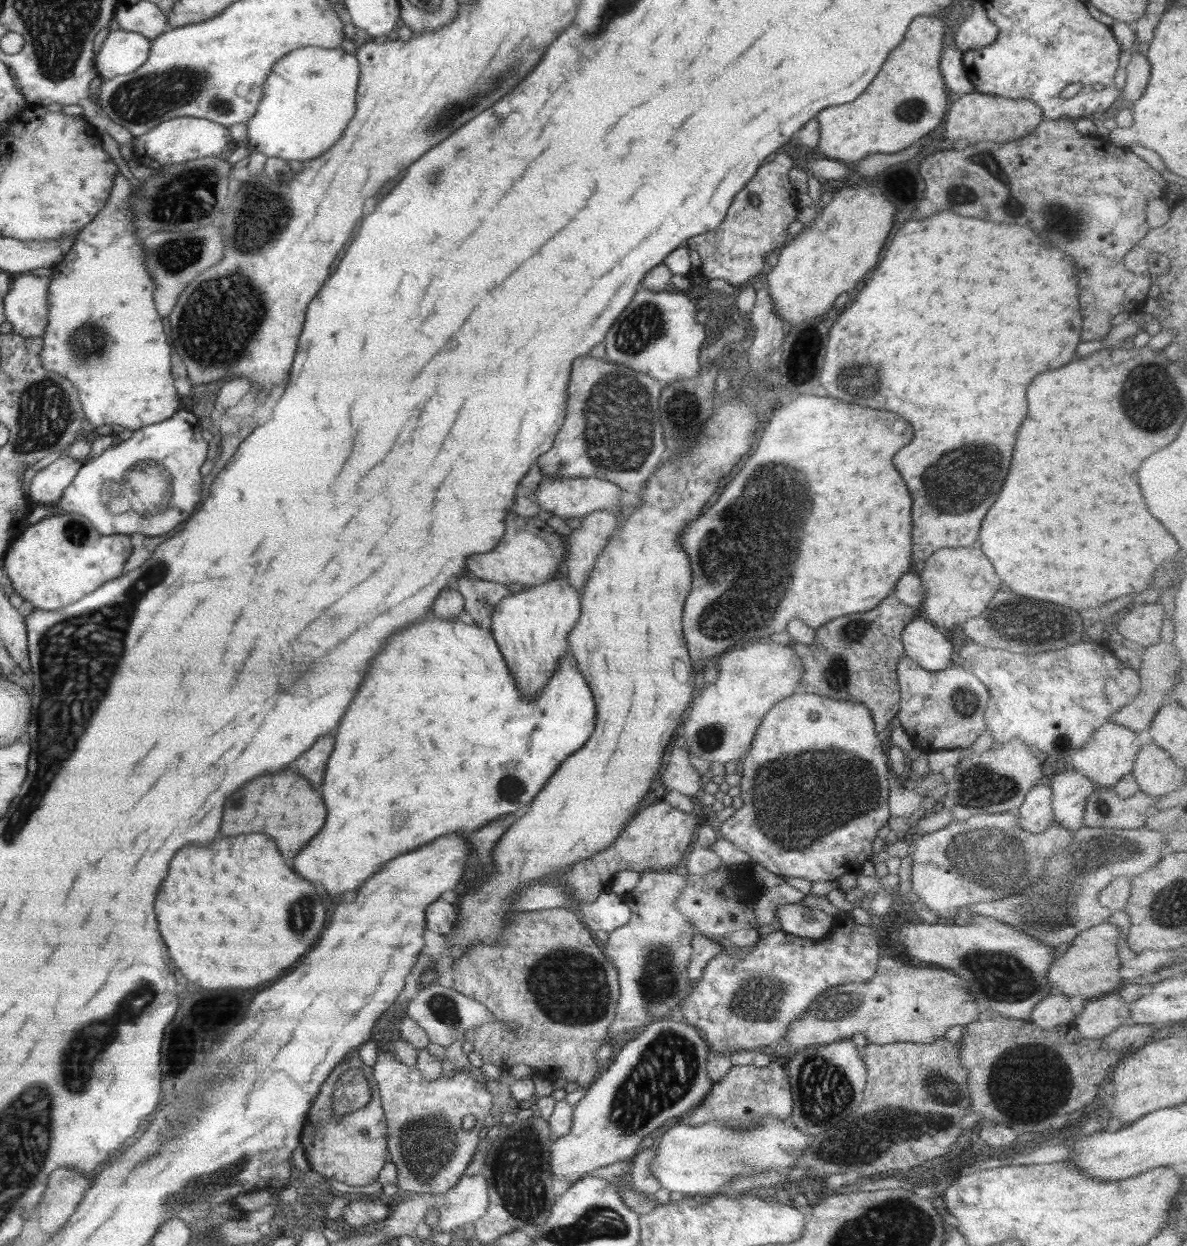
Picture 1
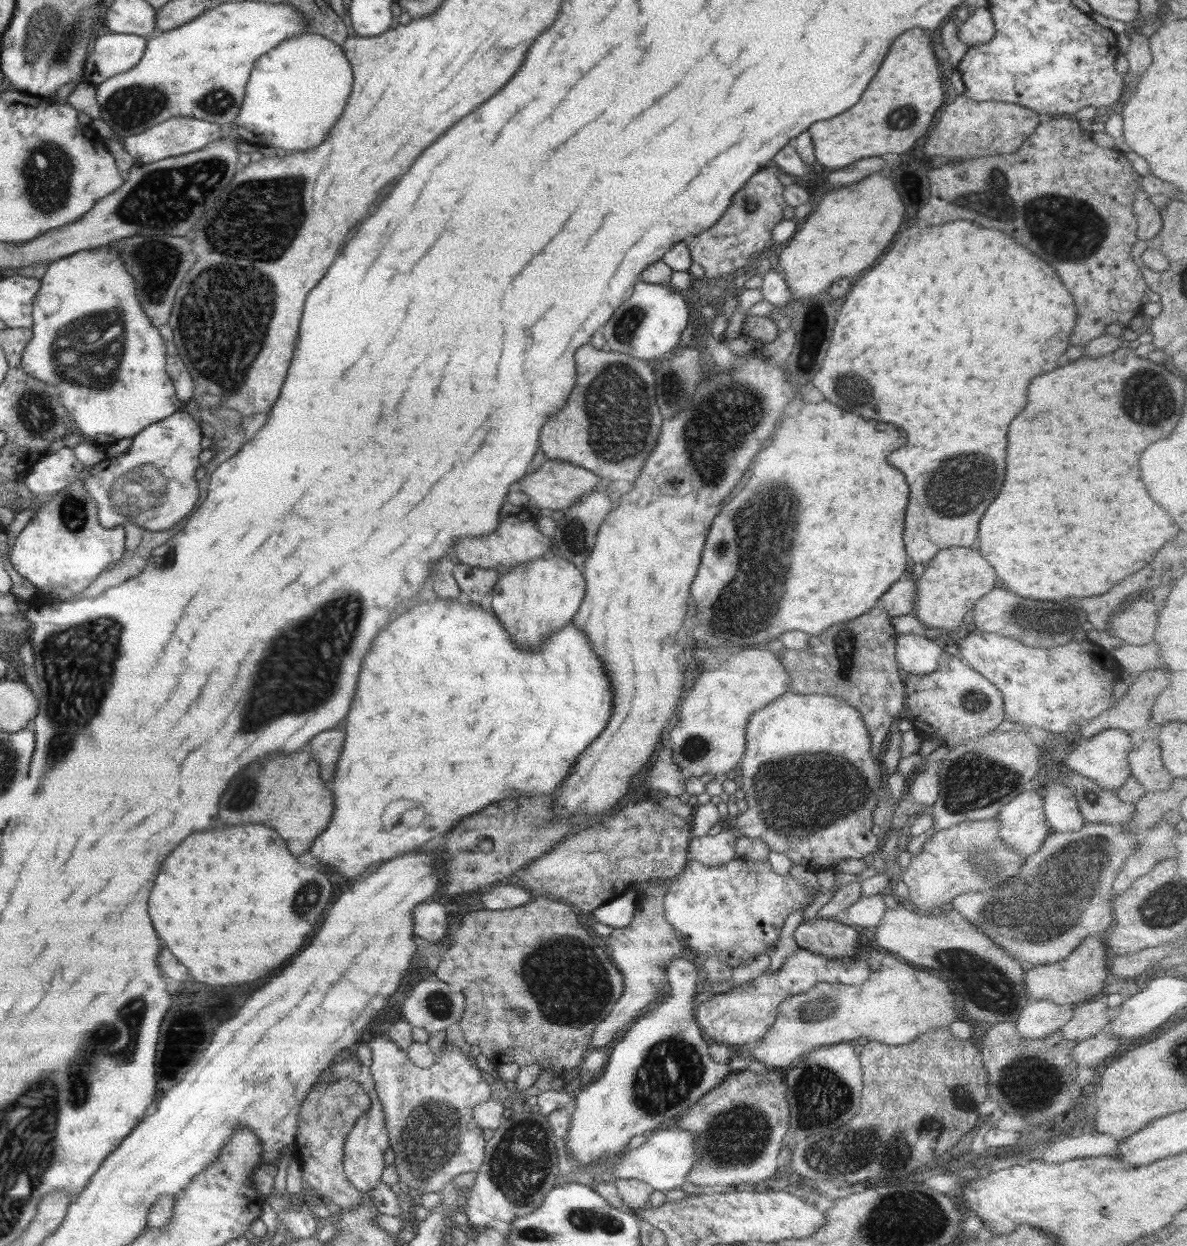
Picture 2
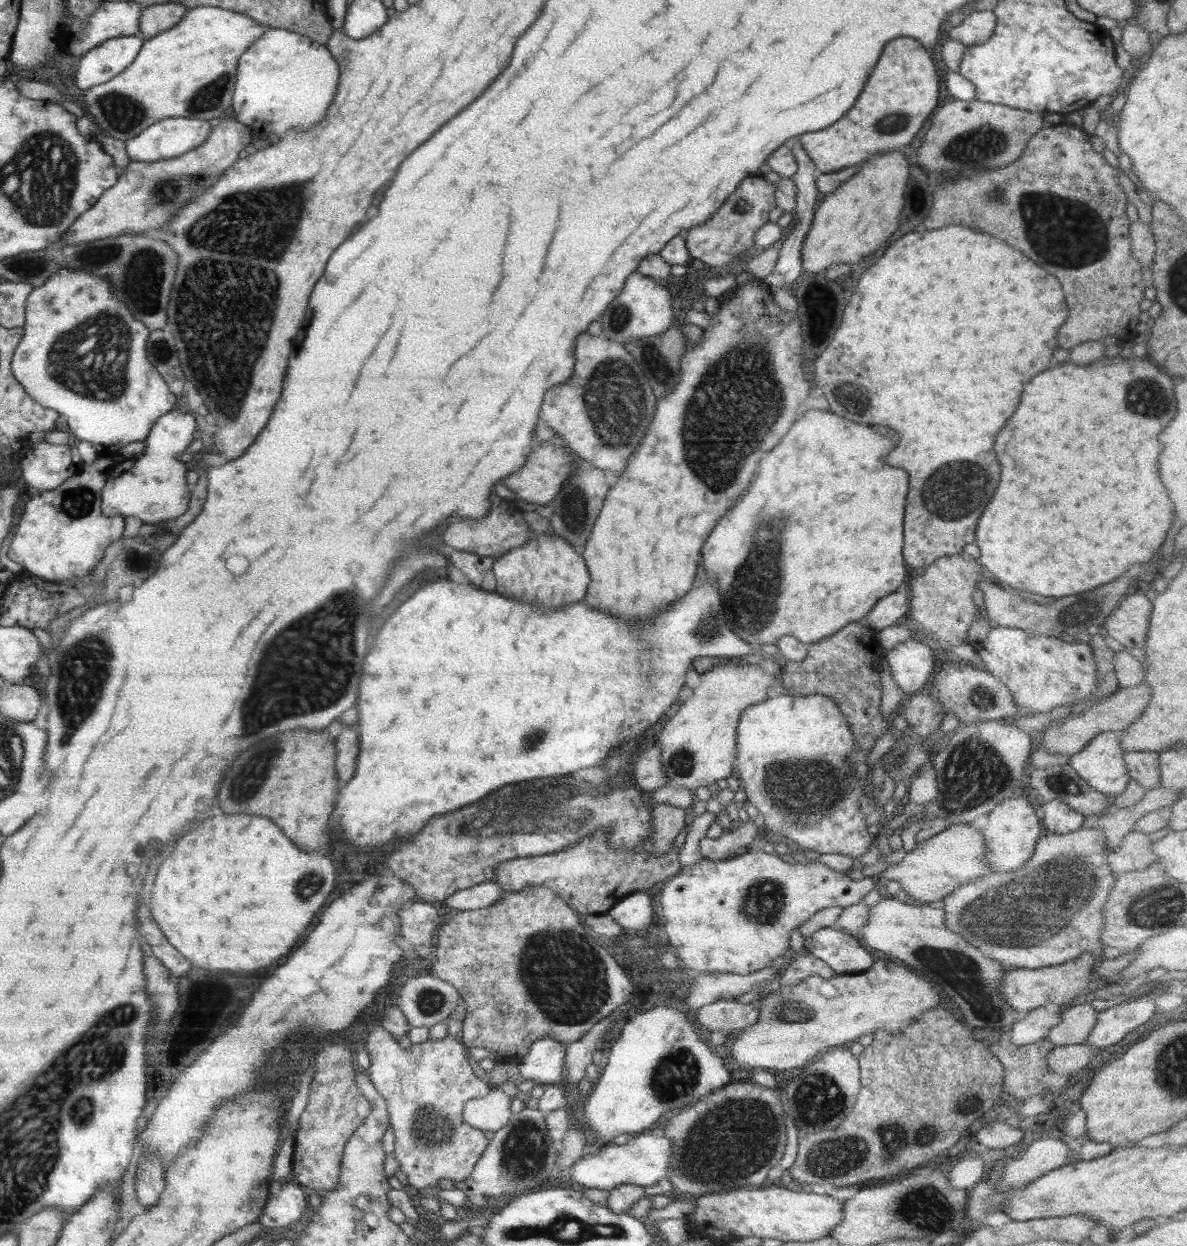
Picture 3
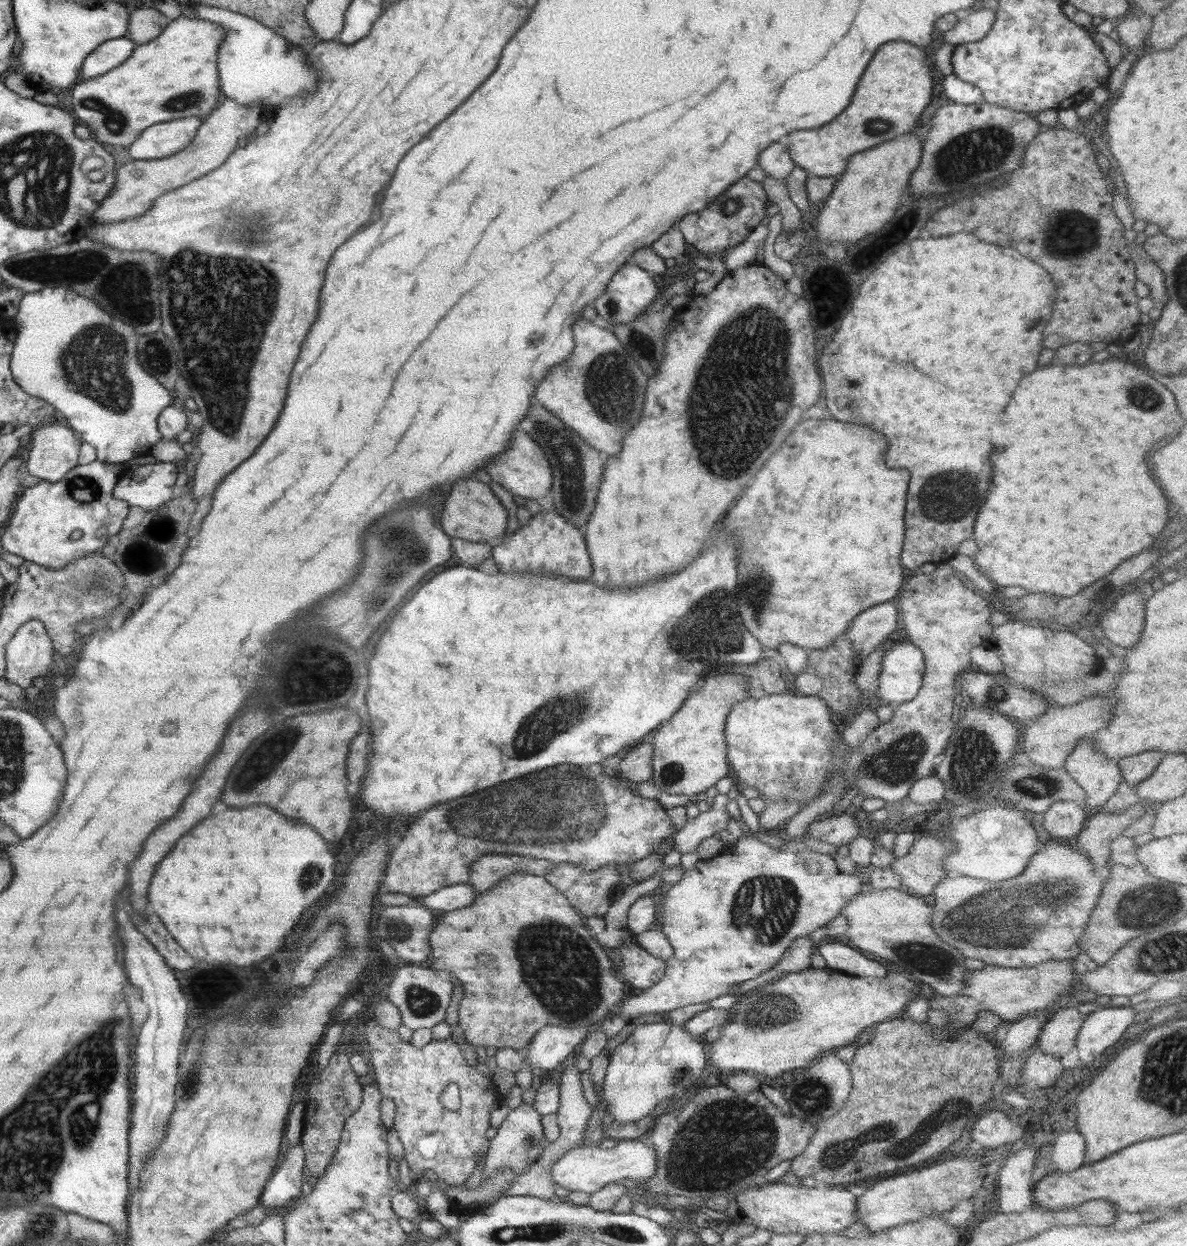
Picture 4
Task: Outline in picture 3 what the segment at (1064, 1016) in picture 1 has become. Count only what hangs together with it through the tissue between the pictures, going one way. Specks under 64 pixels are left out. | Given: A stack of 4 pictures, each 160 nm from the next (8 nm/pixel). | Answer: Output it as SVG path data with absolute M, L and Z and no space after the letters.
M1043 1006L1033 1008L1021 1015L1011 1027L1011 1041L1016 1046L1034 1044L1046 1039L1050 1030L1058 1026L1060 1021L1062 1018L1058 1013L1050 1013Z

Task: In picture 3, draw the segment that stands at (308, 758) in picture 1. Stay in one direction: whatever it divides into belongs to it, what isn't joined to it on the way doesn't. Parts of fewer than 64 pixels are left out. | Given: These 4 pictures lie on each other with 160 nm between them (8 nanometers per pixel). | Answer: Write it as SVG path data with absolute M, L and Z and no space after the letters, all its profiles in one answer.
M348 726L335 737L336 776L348 782L354 776L354 766L359 753L359 733L356 727Z

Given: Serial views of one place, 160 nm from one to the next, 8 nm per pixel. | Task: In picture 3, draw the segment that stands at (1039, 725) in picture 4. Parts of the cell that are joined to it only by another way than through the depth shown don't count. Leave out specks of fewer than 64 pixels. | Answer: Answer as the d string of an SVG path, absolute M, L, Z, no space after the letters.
M1146 684L1130 688L1128 692L1124 688L1116 690L1110 698L1106 698L1106 700L1102 698L1100 704L1082 711L1078 716L1070 719L1066 717L1066 721L1062 721L1060 726L1052 722L1049 727L1043 730L1044 735L1042 735L1042 746L1040 748L1052 754L1056 753L1070 758L1073 754L1082 750L1097 734L1104 731L1126 730L1140 718L1140 714L1148 706L1148 702L1150 702L1150 688Z

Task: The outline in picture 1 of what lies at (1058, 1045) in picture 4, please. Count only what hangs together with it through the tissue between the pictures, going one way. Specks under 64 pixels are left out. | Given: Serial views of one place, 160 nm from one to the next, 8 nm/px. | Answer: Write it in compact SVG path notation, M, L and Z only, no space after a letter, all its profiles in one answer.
M1118 991L1088 1000L1086 1006L1078 1007L1077 1012L1078 1015L1072 1024L1082 1038L1102 1039L1107 1034L1116 1031L1116 1028L1119 1028L1120 1026L1134 1025L1134 1020L1130 1018L1130 1005L1122 999Z

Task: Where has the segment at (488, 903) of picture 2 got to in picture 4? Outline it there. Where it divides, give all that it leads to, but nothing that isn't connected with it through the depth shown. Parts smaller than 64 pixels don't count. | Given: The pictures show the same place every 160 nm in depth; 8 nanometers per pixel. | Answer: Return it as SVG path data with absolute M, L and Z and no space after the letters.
M468 883L451 885L440 888L440 890L418 899L418 904L439 915L440 913L454 912L464 906L474 903L478 894L474 892L474 887Z

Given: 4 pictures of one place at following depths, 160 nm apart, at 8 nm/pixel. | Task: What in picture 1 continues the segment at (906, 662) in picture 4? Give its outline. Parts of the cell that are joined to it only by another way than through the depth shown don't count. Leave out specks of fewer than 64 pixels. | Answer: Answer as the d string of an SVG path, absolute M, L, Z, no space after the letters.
M920 614L904 627L901 641L905 656L924 670L941 671L955 663L956 656L948 637Z

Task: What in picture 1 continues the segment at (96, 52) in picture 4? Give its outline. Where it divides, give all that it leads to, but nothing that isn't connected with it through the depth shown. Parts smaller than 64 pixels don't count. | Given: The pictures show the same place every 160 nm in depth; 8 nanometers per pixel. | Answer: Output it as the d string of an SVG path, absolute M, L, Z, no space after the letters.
M113 27L94 60L95 69L104 81L130 74L146 63L150 47L143 34Z

